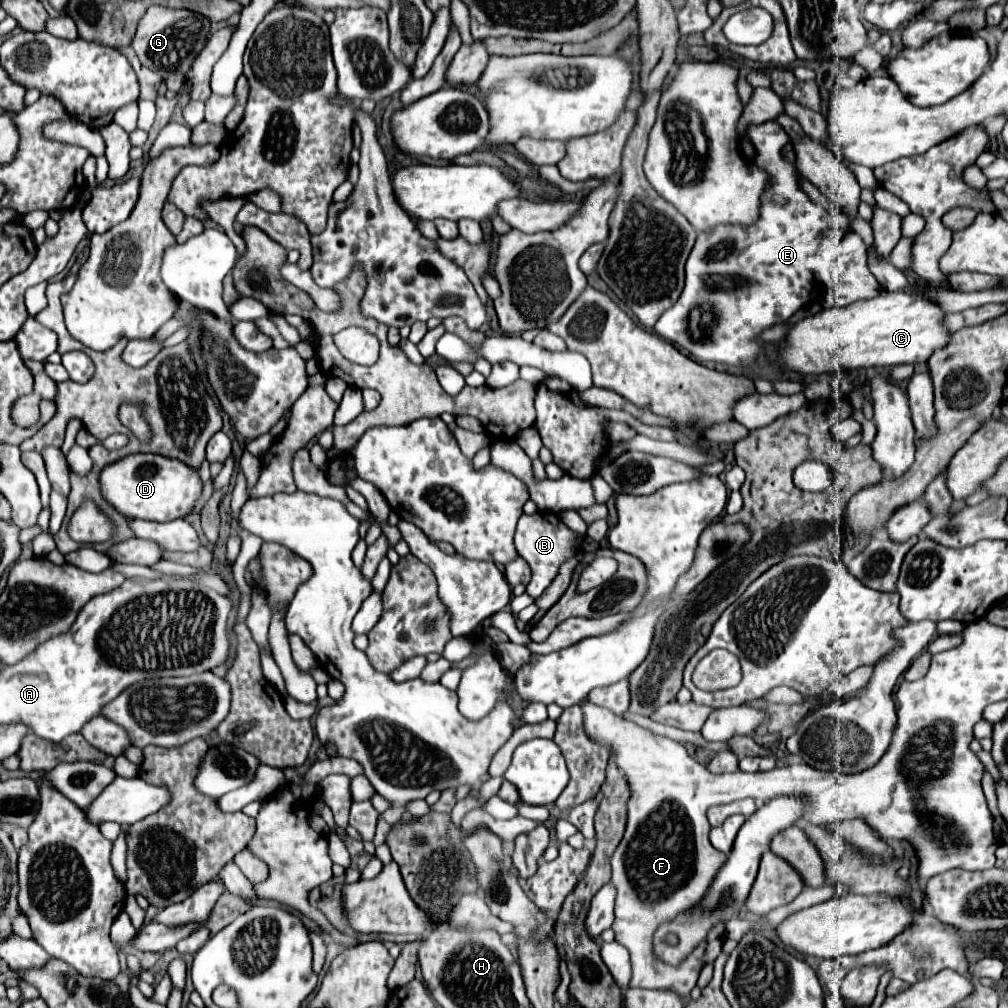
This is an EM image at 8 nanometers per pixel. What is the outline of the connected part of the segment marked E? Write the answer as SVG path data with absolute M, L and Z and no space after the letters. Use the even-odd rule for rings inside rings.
M768 121L750 127L748 135L758 153L756 165L766 169L772 177L764 193L762 213L750 227L718 225L706 233L698 233L696 245L686 261L684 291L654 325L654 331L662 339L676 343L696 359L728 365L752 365L762 361L762 347L756 335L774 323L784 323L808 303L814 289L814 273L808 269L808 259L818 255L828 241L842 237L842 231L832 223L832 215L800 191L796 167L780 157L780 149L790 141L786 131L776 121ZM698 305L710 305L716 317L702 341L694 341L694 337L686 333L690 311Z

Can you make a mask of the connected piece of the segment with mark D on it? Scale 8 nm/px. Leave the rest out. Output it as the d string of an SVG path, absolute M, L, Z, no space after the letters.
M136 453L122 457L102 469L100 491L102 497L128 519L172 521L190 513L196 499L200 497L202 481L198 471L182 465L180 461L154 453Z

